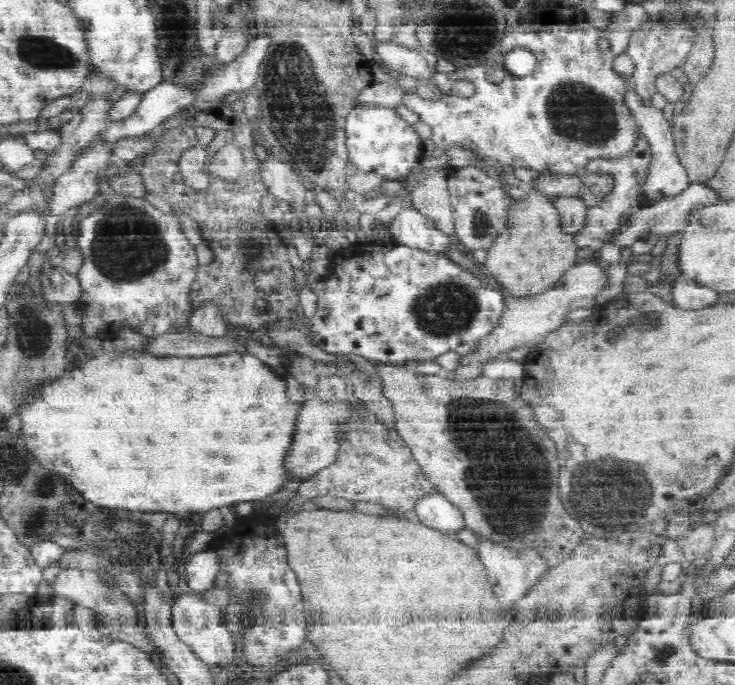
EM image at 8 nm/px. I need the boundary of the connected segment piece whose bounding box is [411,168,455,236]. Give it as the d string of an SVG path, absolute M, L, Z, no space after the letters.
M436 168L414 187L412 202L428 217L434 228L448 236L455 234L450 197L445 183L448 168Z

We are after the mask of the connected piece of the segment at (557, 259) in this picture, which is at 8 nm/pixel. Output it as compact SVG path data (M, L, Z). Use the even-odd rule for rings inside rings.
M531 191L515 204L512 228L504 231L487 250L484 272L509 299L530 299L560 283L564 272L578 262L579 249L571 233L560 229L560 220L551 198Z

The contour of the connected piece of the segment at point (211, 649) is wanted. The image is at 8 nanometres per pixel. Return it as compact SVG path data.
M189 591L179 594L170 603L171 626L176 637L210 666L227 667L235 656L235 638L223 622L220 607L209 604L204 599L203 593Z

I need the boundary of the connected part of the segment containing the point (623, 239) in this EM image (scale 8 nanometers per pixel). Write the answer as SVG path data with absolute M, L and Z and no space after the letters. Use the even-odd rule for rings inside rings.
M690 182L684 191L674 194L674 196L666 196L657 203L651 204L649 207L639 206L639 210L630 217L629 223L626 223L620 231L617 231L609 242L614 242L625 252L628 252L632 242L638 240L638 234L640 234L640 232L651 230L651 232L659 236L668 236L681 229L685 220L689 218L688 215L692 210L705 208L718 200L718 195L710 188L707 188L704 183Z

